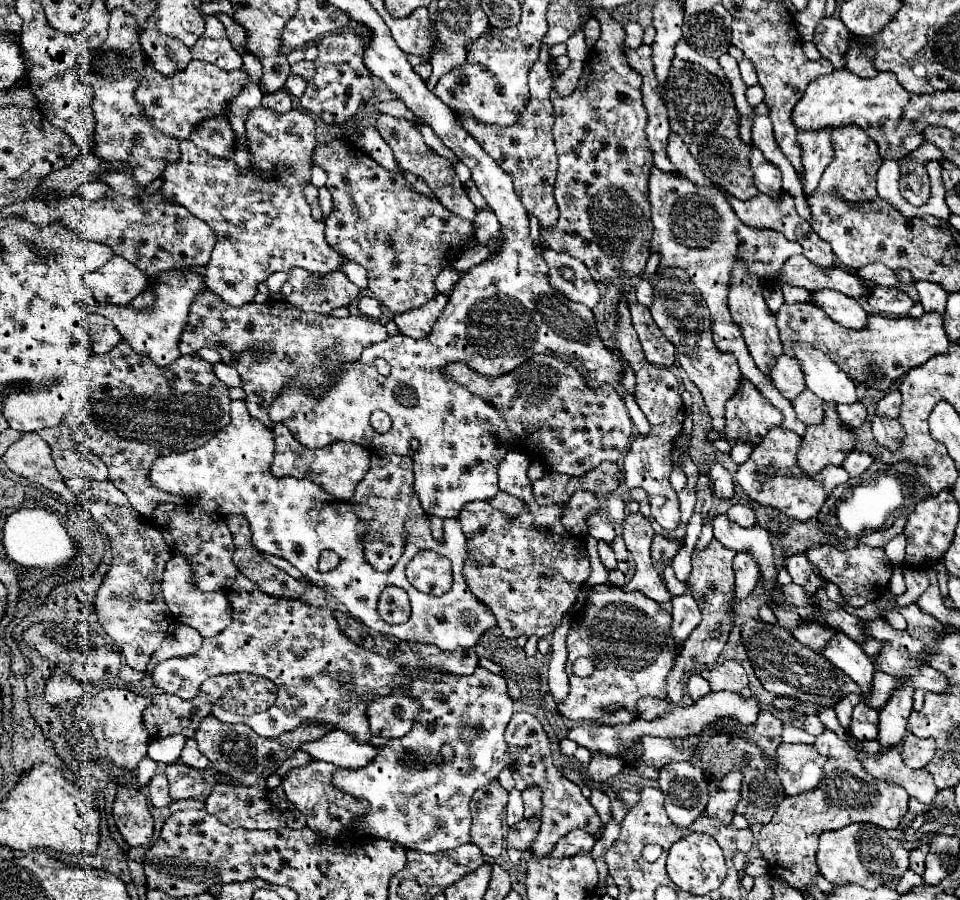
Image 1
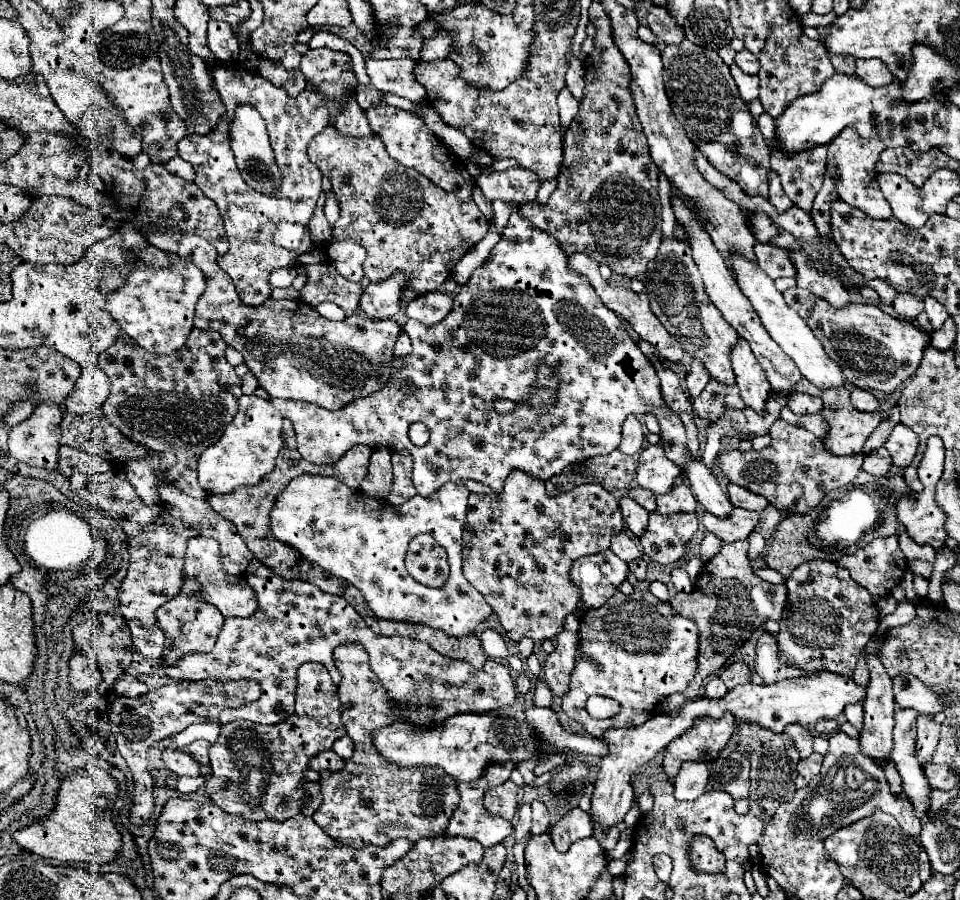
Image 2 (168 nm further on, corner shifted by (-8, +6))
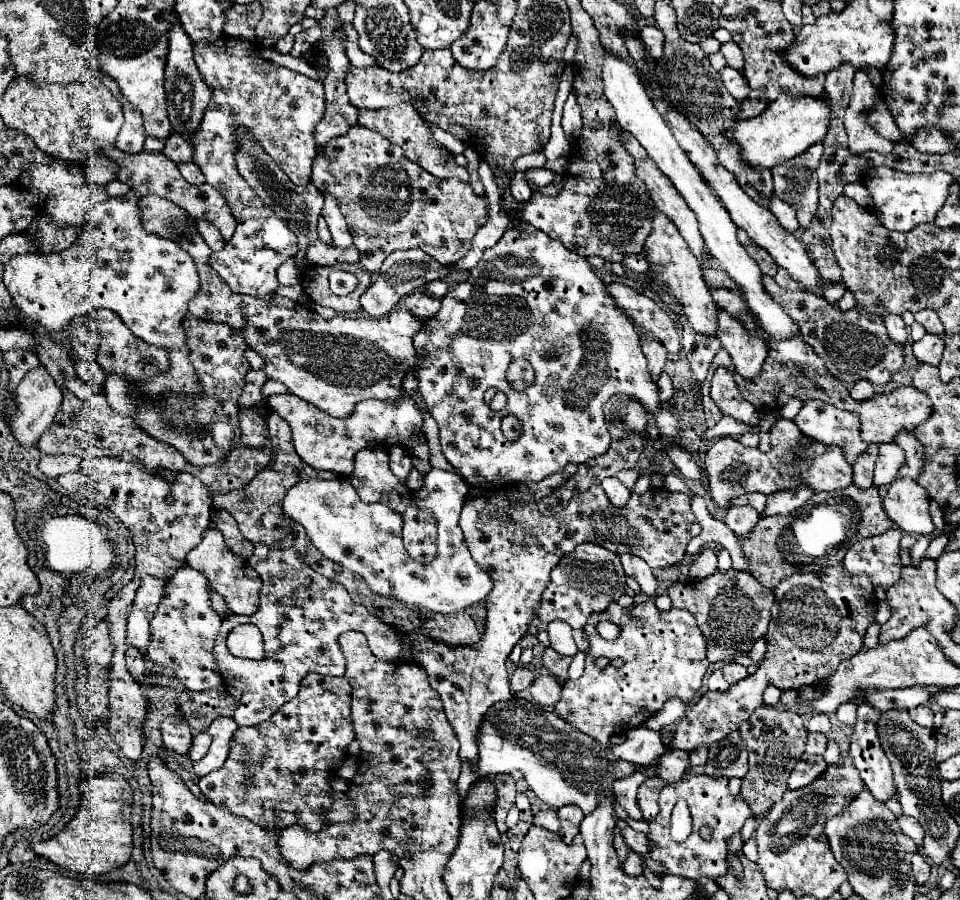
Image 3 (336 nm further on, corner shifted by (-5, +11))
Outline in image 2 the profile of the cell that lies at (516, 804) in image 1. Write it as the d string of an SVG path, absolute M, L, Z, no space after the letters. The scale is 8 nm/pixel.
M525 803L521 805L521 809L515 815L515 823L513 823L513 831L515 831L515 839L521 841L531 829L531 807Z

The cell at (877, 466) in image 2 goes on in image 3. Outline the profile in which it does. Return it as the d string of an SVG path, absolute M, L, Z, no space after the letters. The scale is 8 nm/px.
M880 444L874 472L874 484L886 486L898 478L898 470L904 464L904 450L898 444Z

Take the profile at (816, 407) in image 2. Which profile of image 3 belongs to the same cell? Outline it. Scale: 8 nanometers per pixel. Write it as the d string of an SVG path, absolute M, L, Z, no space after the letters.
M794 398L794 400L790 400L782 410L780 410L780 414L782 414L782 418L786 418L786 420L794 420L794 416L798 414L798 410L802 408L802 400L798 400L798 398Z

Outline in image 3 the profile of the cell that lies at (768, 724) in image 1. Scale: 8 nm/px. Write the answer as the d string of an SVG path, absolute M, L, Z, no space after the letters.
M808 734L806 752L808 754L824 754L828 746L828 738L824 734Z

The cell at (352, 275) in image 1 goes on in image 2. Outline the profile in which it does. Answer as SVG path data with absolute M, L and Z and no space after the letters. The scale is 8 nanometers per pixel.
M331 241L329 249L329 263L349 281L363 281L363 261L367 257L365 249L353 241Z

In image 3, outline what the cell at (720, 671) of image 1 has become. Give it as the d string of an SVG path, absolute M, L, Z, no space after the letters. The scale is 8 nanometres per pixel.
M724 664L722 672L724 672L724 678L726 678L728 684L736 684L738 680L742 680L742 678L748 676L746 668L740 666L740 664Z

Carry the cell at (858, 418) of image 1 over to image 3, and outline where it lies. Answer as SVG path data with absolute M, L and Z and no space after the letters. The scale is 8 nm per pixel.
M858 380L852 390L850 390L850 396L854 400L866 400L866 398L872 398L874 396L874 386L868 382L868 380Z

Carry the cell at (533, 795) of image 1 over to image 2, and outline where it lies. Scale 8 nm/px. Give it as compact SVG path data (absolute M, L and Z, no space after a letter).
M535 799L531 803L531 807L533 807L533 827L531 827L531 833L547 833L549 831L549 811L547 811L545 803Z

